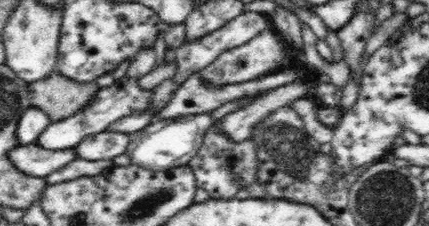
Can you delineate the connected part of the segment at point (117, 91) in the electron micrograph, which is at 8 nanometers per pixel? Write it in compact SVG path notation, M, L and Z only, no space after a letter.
M122 78L122 80L114 82L110 88L104 88L100 92L96 90L92 100L82 107L81 110L65 118L58 119L56 122L51 122L47 129L37 138L36 143L47 147L48 150L60 150L62 147L78 147L78 144L86 137L106 131L106 128L112 122L116 122L116 120L120 120L124 116L130 116L134 111L148 108L150 106L148 102L150 102L150 92L140 90L136 80Z

